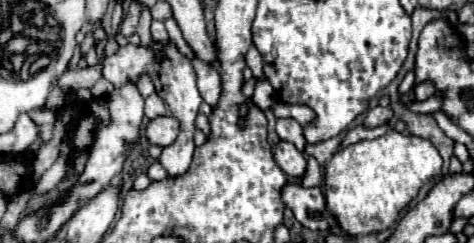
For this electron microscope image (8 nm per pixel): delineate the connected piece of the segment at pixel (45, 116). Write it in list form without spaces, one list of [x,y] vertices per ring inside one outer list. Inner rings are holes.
[[[46,108],[33,109],[28,112],[30,118],[41,124],[43,128],[43,142],[49,142],[51,132],[53,132],[53,122],[55,122],[55,112]]]

